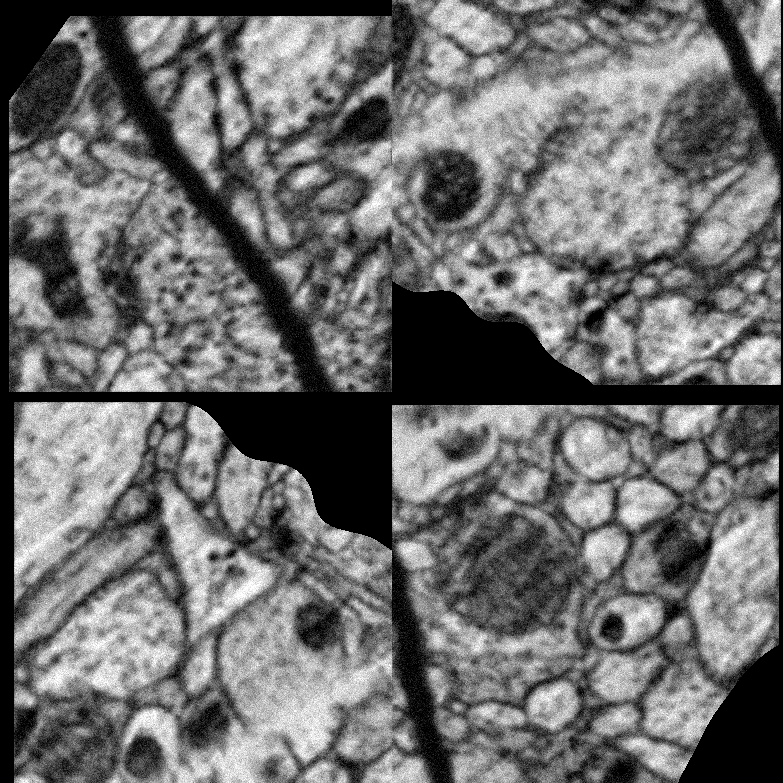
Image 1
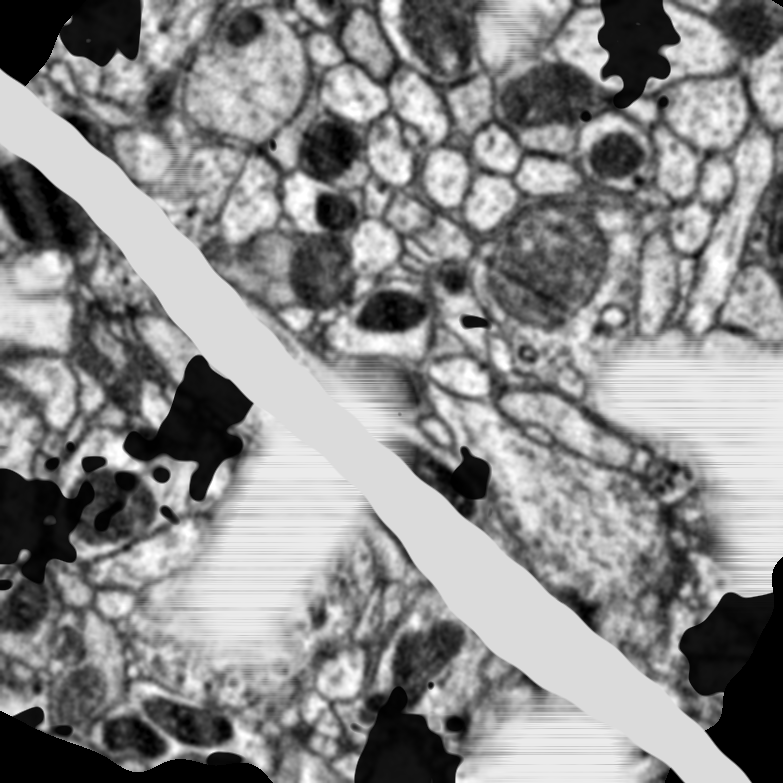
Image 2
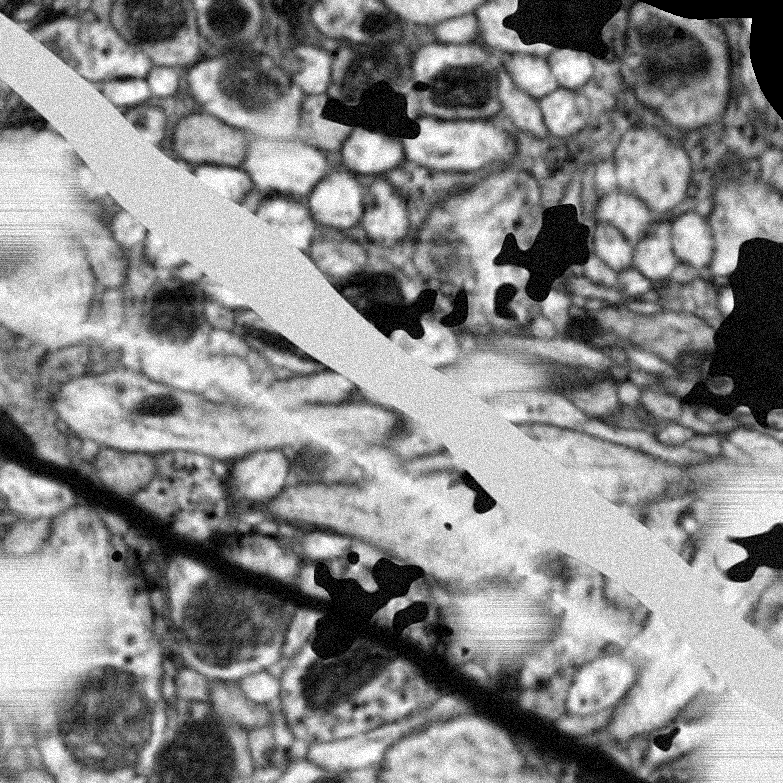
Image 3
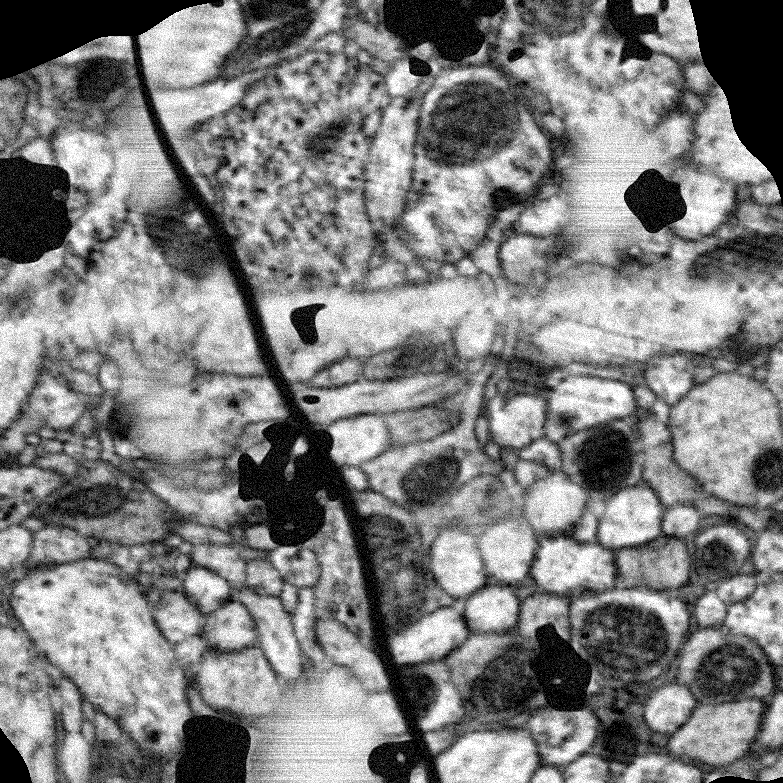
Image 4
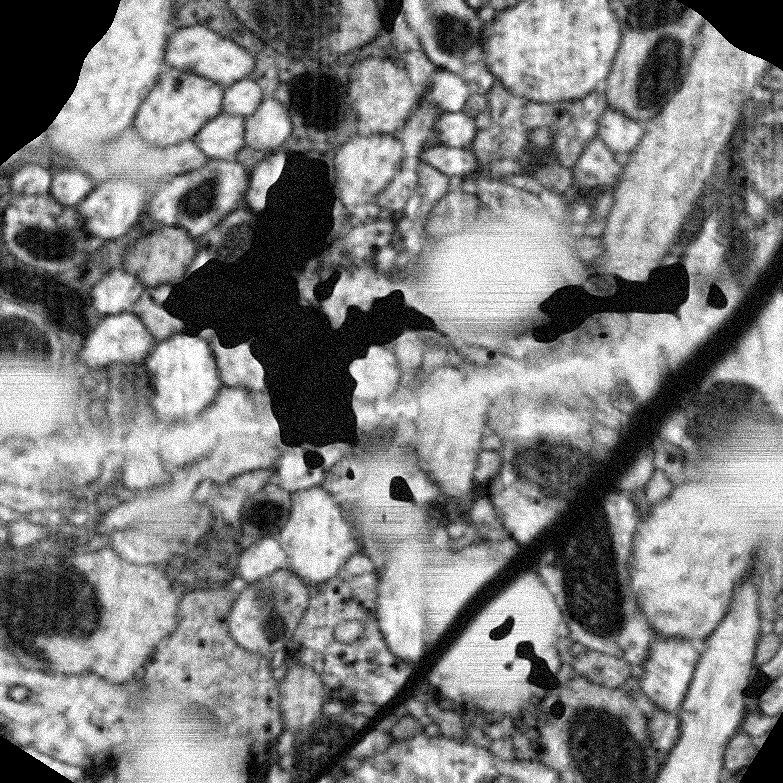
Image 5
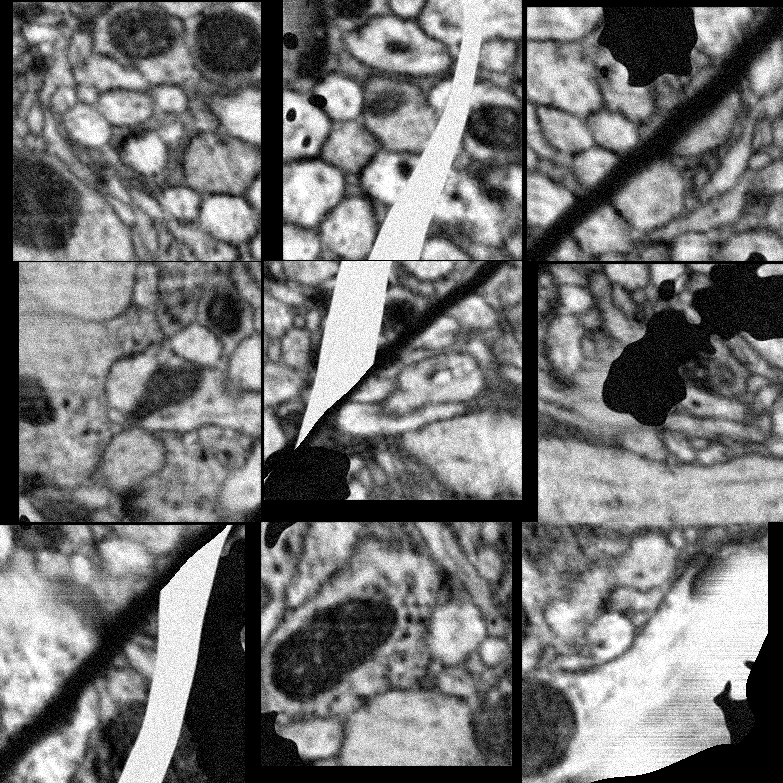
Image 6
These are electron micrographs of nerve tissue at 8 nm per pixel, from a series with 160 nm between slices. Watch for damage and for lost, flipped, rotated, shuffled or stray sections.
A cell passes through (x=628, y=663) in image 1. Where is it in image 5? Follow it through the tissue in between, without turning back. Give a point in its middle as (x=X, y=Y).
(x=223, y=136)

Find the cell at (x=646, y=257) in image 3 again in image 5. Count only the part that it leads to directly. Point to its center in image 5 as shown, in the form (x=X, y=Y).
(x=456, y=129)

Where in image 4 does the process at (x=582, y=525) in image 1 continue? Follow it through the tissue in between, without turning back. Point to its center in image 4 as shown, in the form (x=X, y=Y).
(x=459, y=569)

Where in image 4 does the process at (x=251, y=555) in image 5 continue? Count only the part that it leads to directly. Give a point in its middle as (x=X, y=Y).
(x=578, y=403)

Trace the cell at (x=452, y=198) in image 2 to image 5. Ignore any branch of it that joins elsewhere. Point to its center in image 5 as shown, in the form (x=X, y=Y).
(x=244, y=358)

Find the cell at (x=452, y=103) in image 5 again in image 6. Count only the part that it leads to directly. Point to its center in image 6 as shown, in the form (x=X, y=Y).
(x=691, y=255)

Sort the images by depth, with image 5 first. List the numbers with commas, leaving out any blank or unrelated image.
5, 6, 3, 4, 2, 1

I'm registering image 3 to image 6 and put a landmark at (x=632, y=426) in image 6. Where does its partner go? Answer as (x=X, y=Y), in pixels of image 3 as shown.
(x=610, y=414)

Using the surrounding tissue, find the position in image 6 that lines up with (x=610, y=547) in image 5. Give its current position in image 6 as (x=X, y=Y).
(x=355, y=663)

